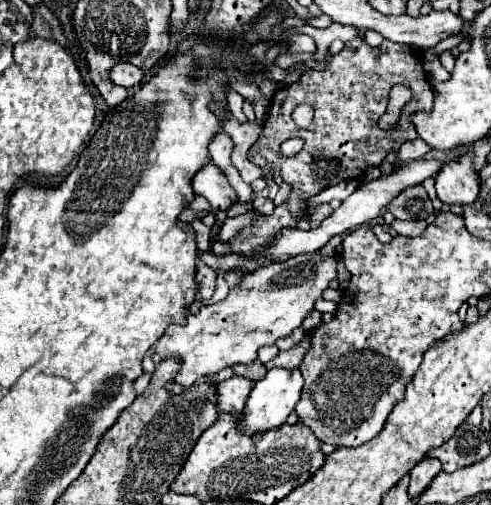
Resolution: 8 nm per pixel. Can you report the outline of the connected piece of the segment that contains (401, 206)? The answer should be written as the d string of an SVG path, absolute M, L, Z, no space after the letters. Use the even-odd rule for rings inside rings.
M423 186L407 188L401 192L389 206L387 210L397 218L397 220L425 220L429 214L433 214L433 204L425 192Z

